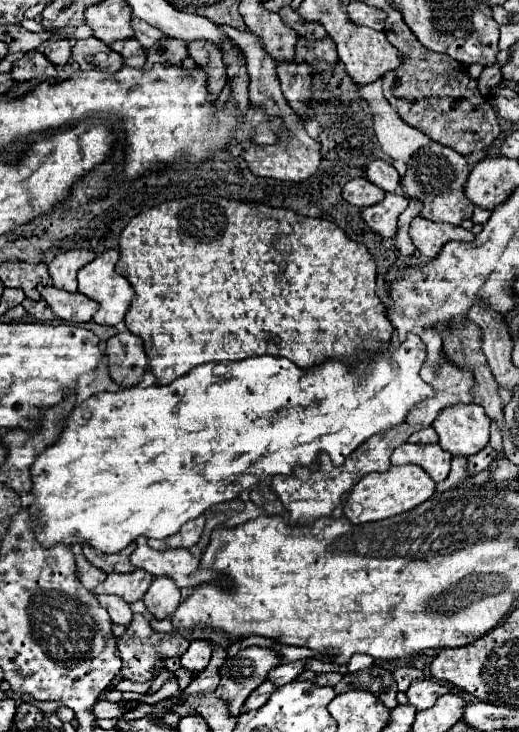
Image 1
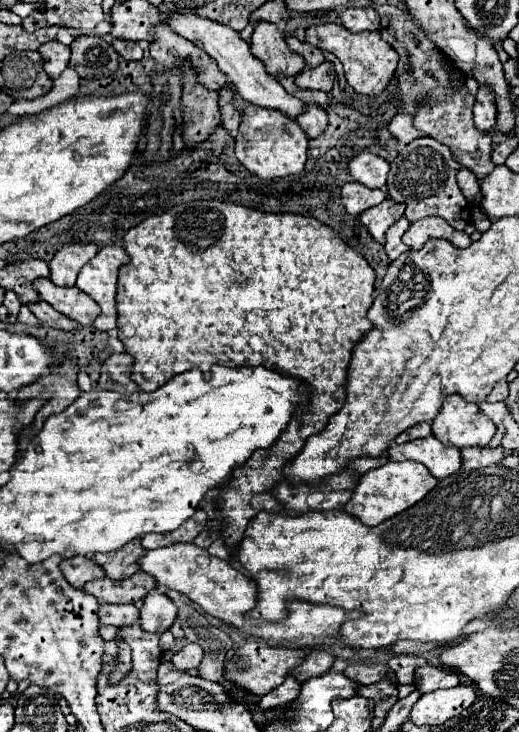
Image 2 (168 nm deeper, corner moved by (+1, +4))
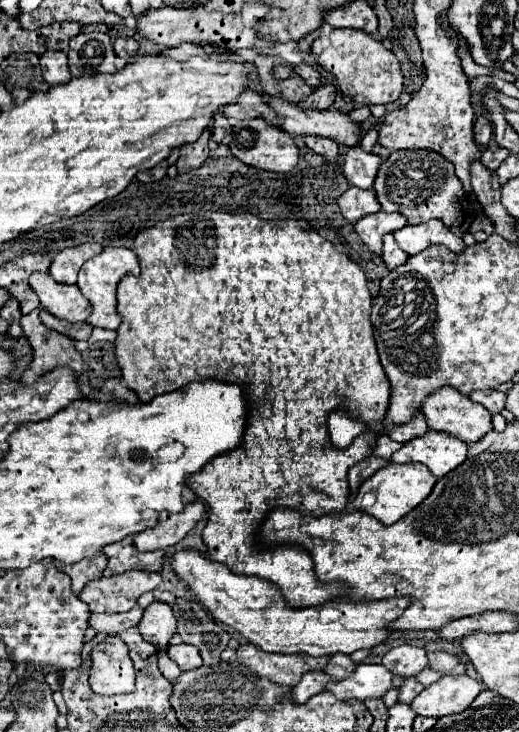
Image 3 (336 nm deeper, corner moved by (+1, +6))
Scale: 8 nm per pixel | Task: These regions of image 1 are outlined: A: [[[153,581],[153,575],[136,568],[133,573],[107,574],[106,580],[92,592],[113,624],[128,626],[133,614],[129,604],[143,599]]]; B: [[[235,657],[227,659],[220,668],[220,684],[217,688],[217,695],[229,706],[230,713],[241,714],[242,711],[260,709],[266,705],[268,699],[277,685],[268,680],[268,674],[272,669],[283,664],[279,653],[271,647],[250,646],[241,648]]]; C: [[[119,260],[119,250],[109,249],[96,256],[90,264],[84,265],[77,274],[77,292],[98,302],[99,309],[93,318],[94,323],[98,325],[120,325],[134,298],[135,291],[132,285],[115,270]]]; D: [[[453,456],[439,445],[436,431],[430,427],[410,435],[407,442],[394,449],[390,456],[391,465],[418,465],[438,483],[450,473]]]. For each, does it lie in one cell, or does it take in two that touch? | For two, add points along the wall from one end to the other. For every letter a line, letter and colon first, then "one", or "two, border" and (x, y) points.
A: two, border (97, 595), (103, 593), (113, 594), (129, 603)
B: two, border (267, 680), (262, 682), (246, 698), (242, 705), (243, 710)
C: one
D: two, border (406, 442), (422, 442), (438, 444)

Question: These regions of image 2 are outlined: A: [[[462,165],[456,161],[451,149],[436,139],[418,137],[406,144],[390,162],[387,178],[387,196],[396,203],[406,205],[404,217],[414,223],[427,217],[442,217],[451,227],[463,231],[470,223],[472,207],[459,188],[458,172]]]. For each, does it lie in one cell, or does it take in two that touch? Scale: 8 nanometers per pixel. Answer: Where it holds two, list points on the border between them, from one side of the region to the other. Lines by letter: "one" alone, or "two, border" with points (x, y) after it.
A: one

